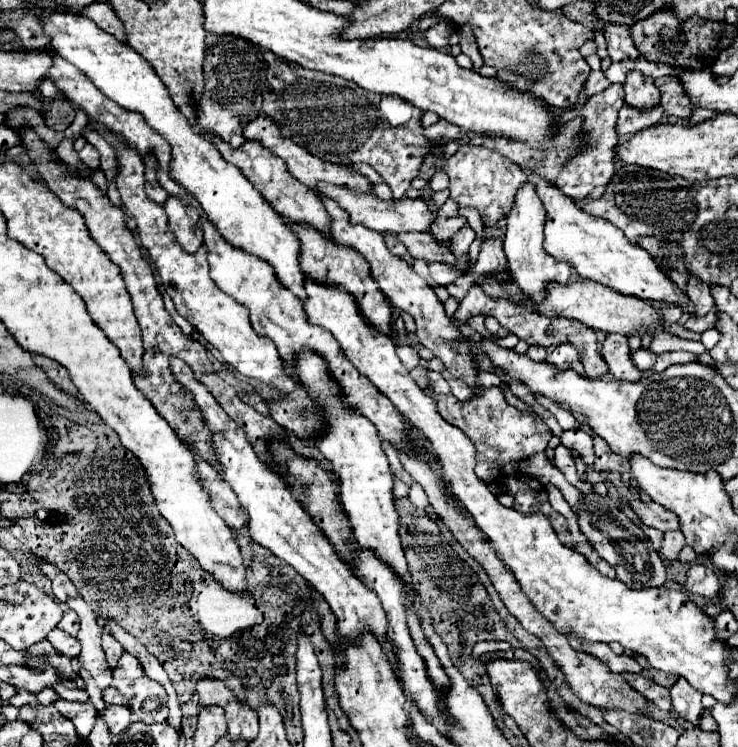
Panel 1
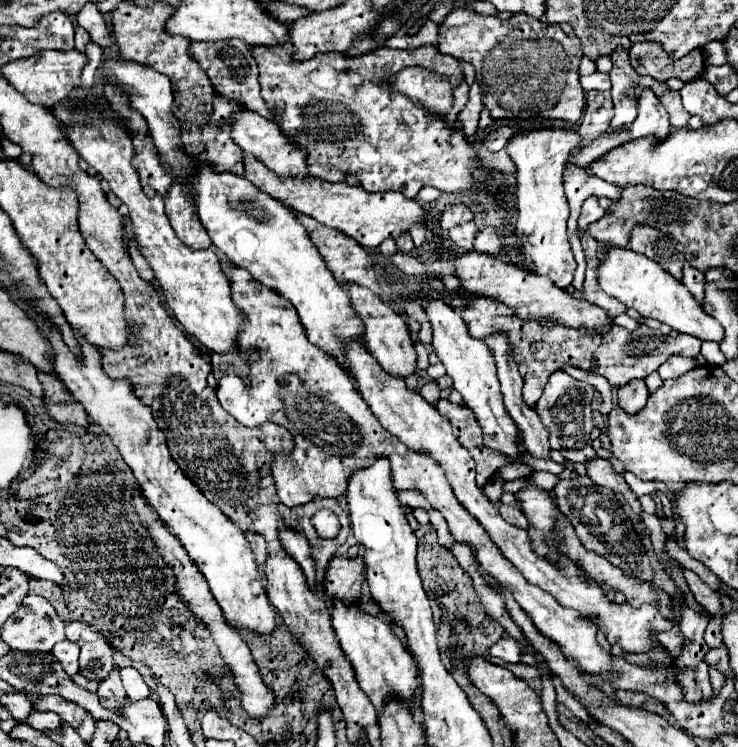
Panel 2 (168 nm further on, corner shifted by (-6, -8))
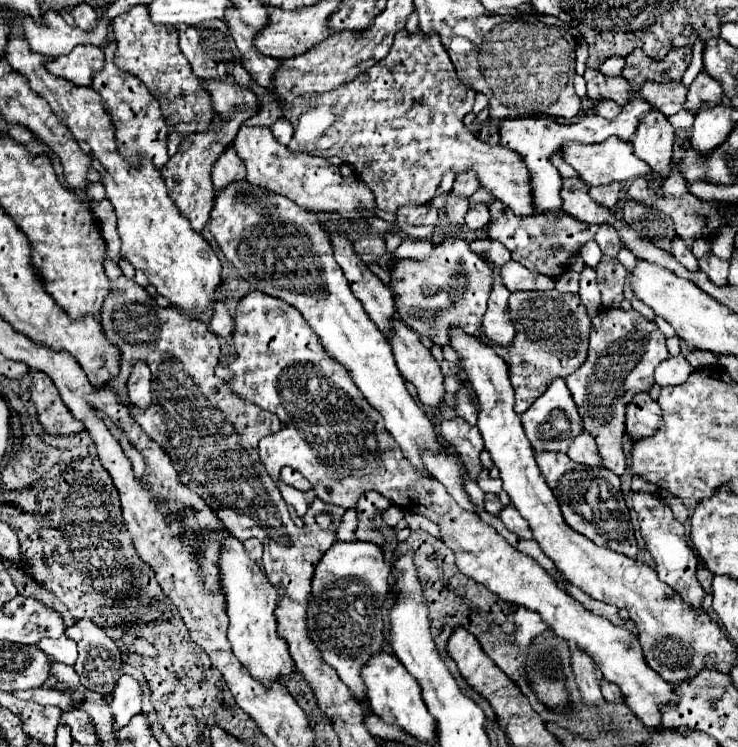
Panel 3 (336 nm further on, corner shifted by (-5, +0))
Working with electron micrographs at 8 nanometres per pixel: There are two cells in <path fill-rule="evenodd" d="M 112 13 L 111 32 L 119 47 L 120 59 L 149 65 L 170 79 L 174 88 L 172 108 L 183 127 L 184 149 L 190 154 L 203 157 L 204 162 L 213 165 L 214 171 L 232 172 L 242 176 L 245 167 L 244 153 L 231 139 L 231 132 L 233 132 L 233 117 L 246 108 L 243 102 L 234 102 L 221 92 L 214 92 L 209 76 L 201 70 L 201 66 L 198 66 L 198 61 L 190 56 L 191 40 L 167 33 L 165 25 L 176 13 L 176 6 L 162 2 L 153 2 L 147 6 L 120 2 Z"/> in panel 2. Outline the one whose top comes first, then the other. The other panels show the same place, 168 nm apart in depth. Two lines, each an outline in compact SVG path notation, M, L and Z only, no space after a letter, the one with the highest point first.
M120 2L113 10L112 34L119 47L120 59L149 65L158 73L164 74L174 88L173 113L183 127L182 142L190 154L203 157L204 144L202 130L207 118L213 112L213 84L209 76L198 66L198 61L190 56L191 40L186 37L169 35L165 25L176 13L176 6L169 3L153 2L151 5L138 6L129 2Z
M214 92L213 112L207 118L202 130L204 162L211 163L214 171L232 172L242 176L244 172L244 153L233 139L233 117L246 110L243 102L234 102L221 92Z

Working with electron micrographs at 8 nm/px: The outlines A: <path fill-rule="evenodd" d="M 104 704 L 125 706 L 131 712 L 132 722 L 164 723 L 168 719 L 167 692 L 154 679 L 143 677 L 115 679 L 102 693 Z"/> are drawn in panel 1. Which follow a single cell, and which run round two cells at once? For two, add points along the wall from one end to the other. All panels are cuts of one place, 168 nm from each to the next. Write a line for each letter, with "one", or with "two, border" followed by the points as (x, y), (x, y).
A: one

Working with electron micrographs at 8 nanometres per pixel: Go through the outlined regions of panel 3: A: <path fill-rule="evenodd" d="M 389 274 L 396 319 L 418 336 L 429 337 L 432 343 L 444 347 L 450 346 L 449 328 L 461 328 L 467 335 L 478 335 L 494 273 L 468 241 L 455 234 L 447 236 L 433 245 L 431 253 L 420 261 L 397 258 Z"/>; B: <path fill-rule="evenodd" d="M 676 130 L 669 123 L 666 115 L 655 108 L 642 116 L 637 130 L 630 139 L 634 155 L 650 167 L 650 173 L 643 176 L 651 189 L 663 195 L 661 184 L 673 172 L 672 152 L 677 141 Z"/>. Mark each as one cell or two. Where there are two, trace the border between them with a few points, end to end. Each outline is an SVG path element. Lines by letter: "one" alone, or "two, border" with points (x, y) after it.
A: one
B: one

